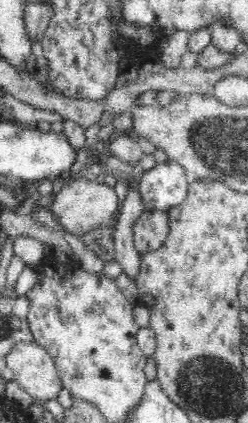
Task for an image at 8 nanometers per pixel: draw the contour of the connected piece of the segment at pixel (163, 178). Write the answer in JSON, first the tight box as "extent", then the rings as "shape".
{"extent":[136,160,190,212],"shape":[[[167,160],[145,170],[136,189],[147,210],[168,212],[184,201],[190,179],[180,164]]]}

